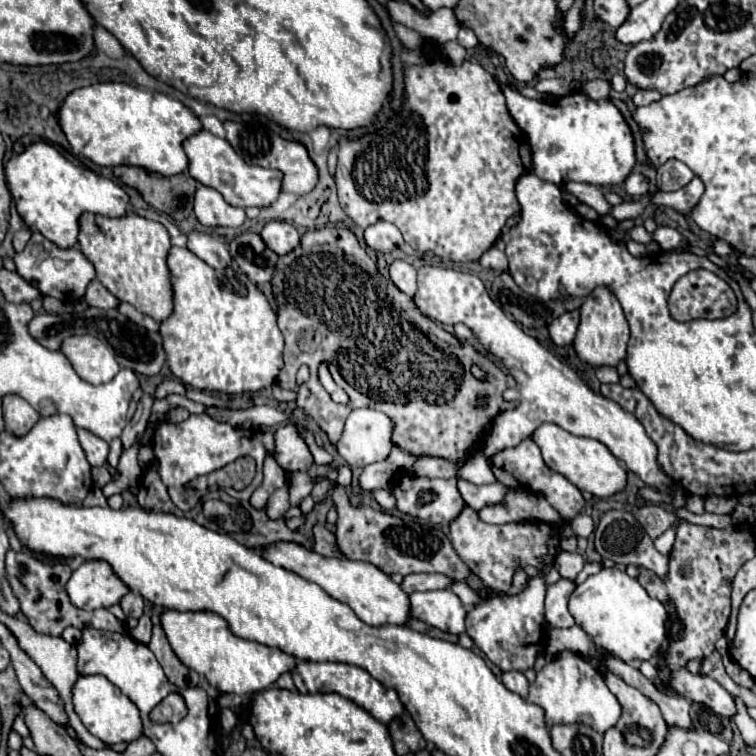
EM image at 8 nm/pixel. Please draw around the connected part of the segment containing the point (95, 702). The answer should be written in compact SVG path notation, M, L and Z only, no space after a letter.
M102 675L78 677L78 681L72 689L72 703L74 703L74 711L82 719L84 727L92 735L96 735L100 741L104 741L106 745L132 743L142 735L142 719L140 719L138 707Z

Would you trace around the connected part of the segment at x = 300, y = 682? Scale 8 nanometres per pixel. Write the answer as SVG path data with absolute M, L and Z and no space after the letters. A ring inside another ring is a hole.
M298 661L296 669L292 671L294 677L294 685L300 693L338 693L346 699L350 699L352 703L360 705L362 709L366 709L374 719L378 719L380 723L390 723L392 719L400 717L404 713L404 705L398 699L398 693L394 689L386 689L384 685L380 685L376 679L372 679L372 675L368 671L364 671L362 667L356 665L348 665L348 663L314 663L314 661Z

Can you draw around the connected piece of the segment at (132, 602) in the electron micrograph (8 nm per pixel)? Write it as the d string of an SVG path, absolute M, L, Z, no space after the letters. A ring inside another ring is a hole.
M128 591L128 593L122 597L120 607L124 609L124 613L126 613L128 617L136 617L136 619L138 619L138 617L144 613L144 599L142 599L140 595Z

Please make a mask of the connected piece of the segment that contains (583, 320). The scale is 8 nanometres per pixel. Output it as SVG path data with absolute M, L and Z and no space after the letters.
M606 285L596 287L590 295L584 297L584 303L580 307L580 325L574 339L574 349L578 357L592 367L616 365L620 359L626 357L628 339L630 339L630 329L618 297Z

